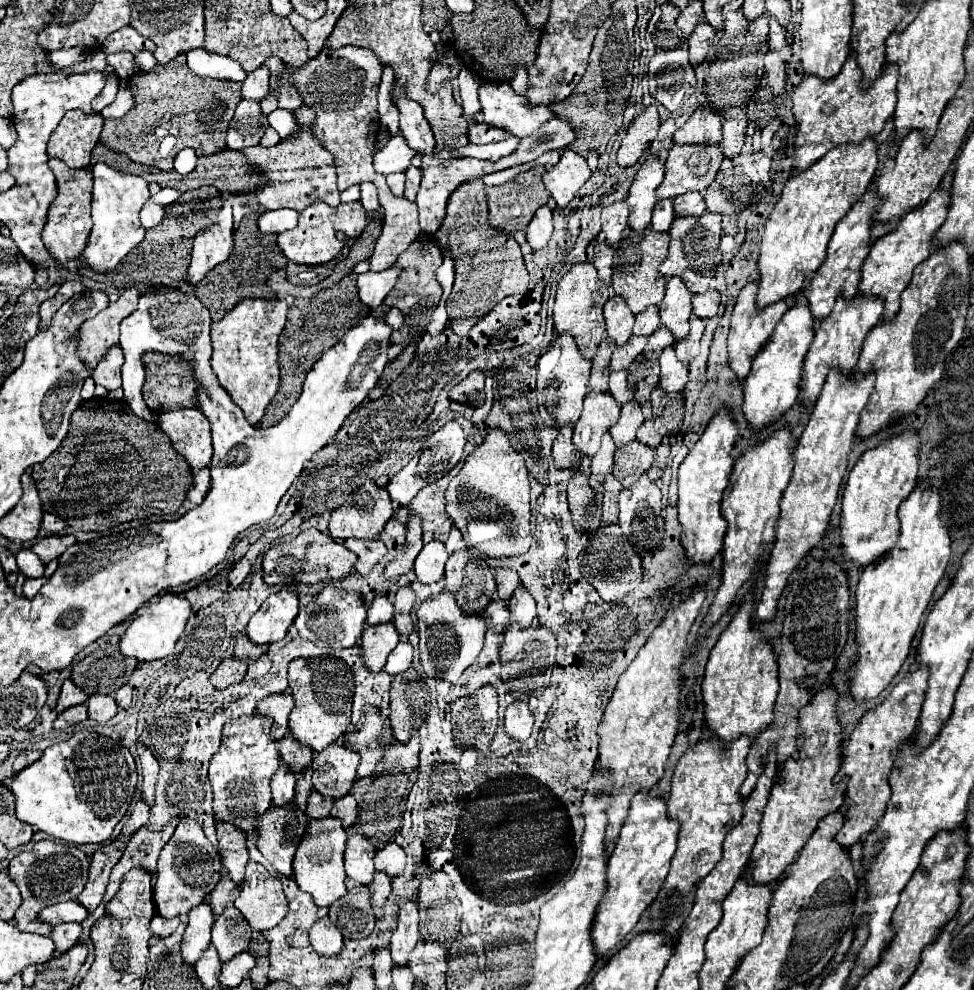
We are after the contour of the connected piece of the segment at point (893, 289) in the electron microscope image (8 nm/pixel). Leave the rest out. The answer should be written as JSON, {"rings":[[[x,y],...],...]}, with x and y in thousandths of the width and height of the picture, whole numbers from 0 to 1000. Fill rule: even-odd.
{"rings":[[[966,183],[966,187],[958,193],[958,197],[952,201],[950,207],[946,207],[946,209],[933,213],[931,217],[927,217],[921,223],[919,233],[902,239],[894,247],[894,254],[888,262],[886,282],[882,286],[882,294],[886,298],[905,298],[909,302],[907,322],[915,322],[921,316],[925,296],[933,288],[937,272],[958,256],[958,249],[960,249],[958,239],[972,219],[974,205],[976,205],[976,185]]]}

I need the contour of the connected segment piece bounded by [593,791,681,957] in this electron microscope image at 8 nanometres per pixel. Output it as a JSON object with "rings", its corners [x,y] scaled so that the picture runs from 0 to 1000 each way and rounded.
{"rings":[[[652,801],[648,817],[640,829],[638,843],[625,866],[623,876],[623,904],[615,912],[609,930],[609,953],[613,967],[619,967],[629,959],[656,930],[664,914],[675,906],[685,882],[689,866],[695,858],[695,841],[699,831],[685,823],[685,805],[668,801]]]}

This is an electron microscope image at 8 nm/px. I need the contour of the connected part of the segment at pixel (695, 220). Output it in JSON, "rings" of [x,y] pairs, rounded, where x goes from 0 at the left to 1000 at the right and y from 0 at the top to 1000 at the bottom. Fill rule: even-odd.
{"rings":[[[726,213],[718,219],[693,219],[687,231],[687,239],[687,260],[677,268],[677,276],[681,280],[697,280],[709,296],[724,296],[742,262],[738,254],[740,217]]]}

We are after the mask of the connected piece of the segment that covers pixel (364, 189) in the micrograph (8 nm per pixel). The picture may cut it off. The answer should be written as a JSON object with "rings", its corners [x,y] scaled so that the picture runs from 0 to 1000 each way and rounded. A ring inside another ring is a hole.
{"rings":[[[373,183],[371,187],[371,205],[377,213],[387,213],[389,211],[389,201],[387,201],[387,191],[381,183]]]}

